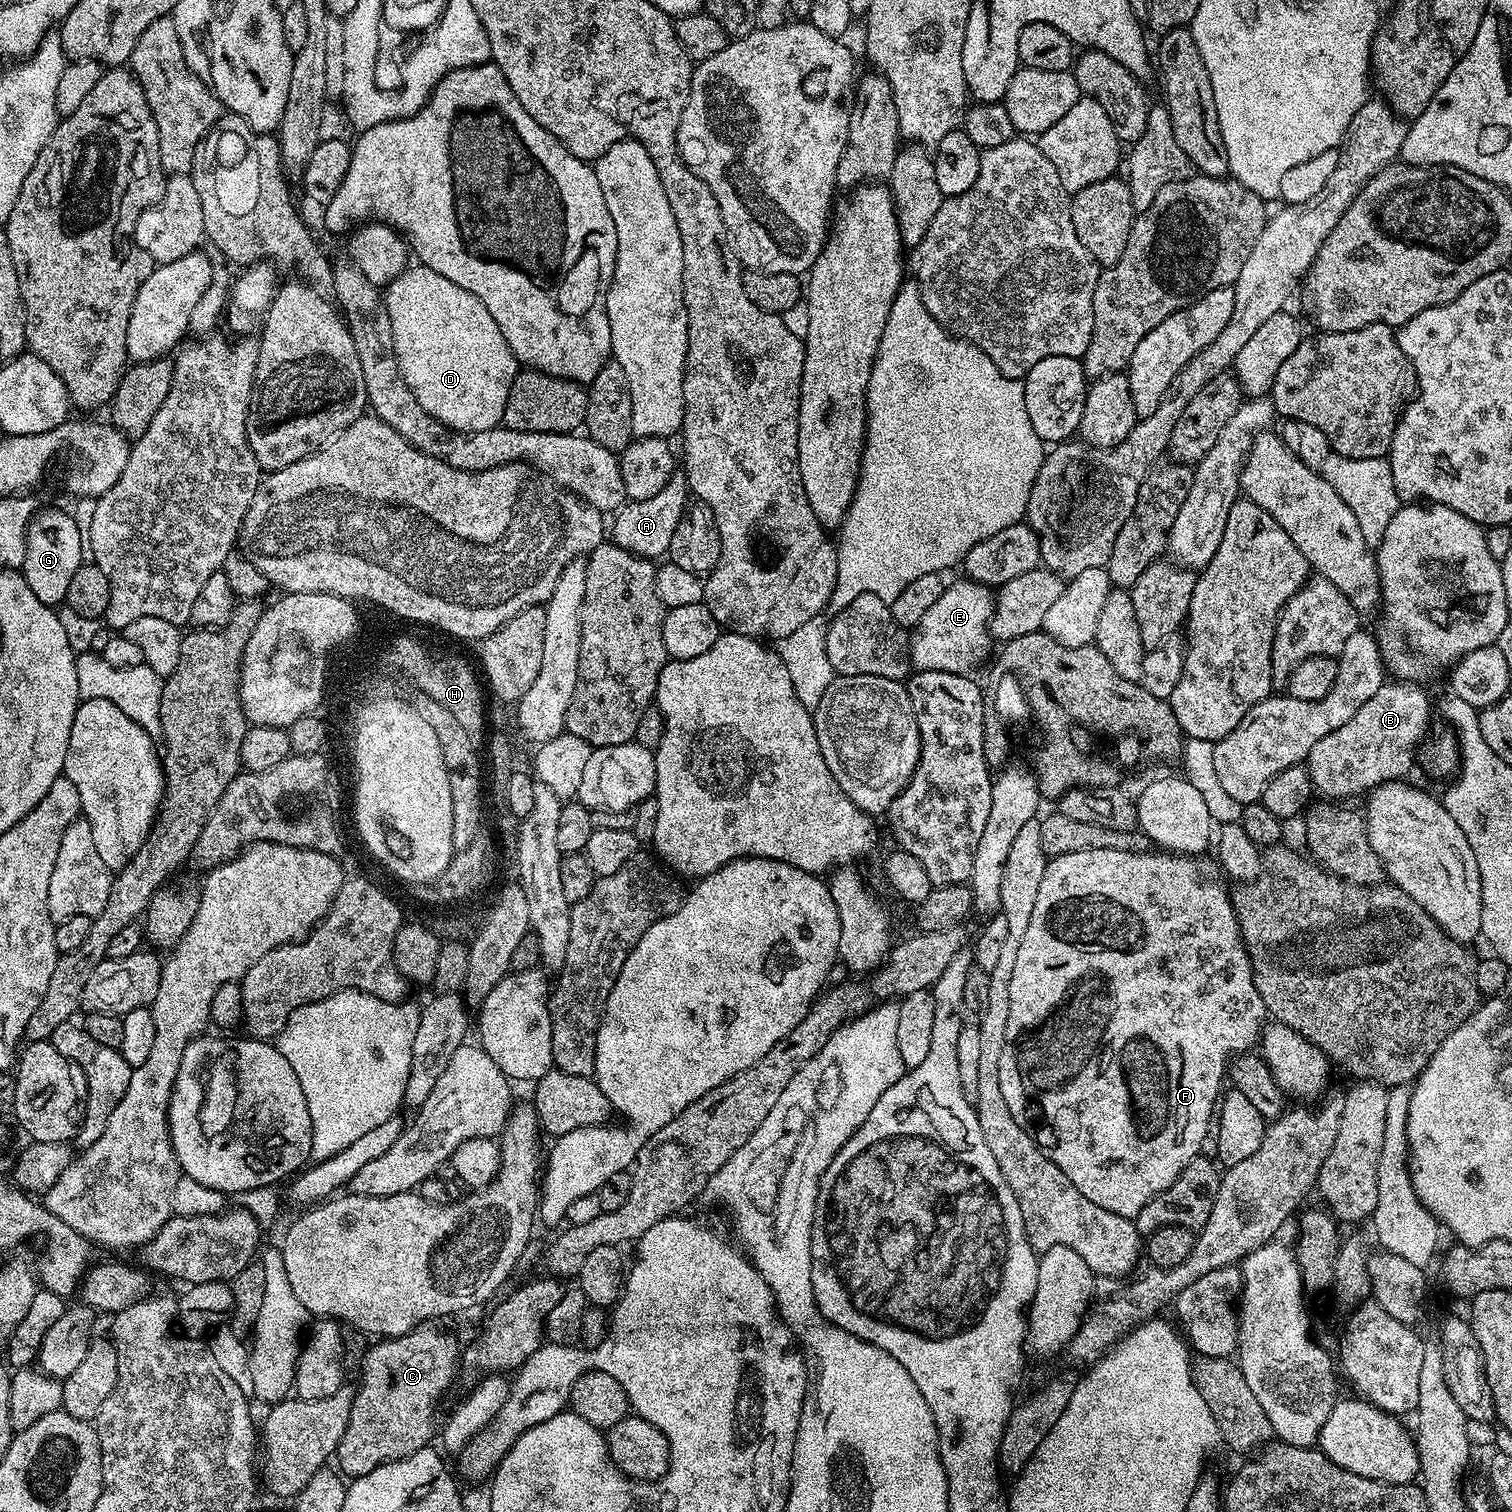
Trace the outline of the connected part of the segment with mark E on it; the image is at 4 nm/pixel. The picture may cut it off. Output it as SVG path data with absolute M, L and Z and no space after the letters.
M961 578L957 584L949 583L942 598L926 610L922 622L918 622L910 636L910 661L913 669L925 672L971 673L988 656L994 645L990 631L992 622L993 589L986 584L973 583Z

